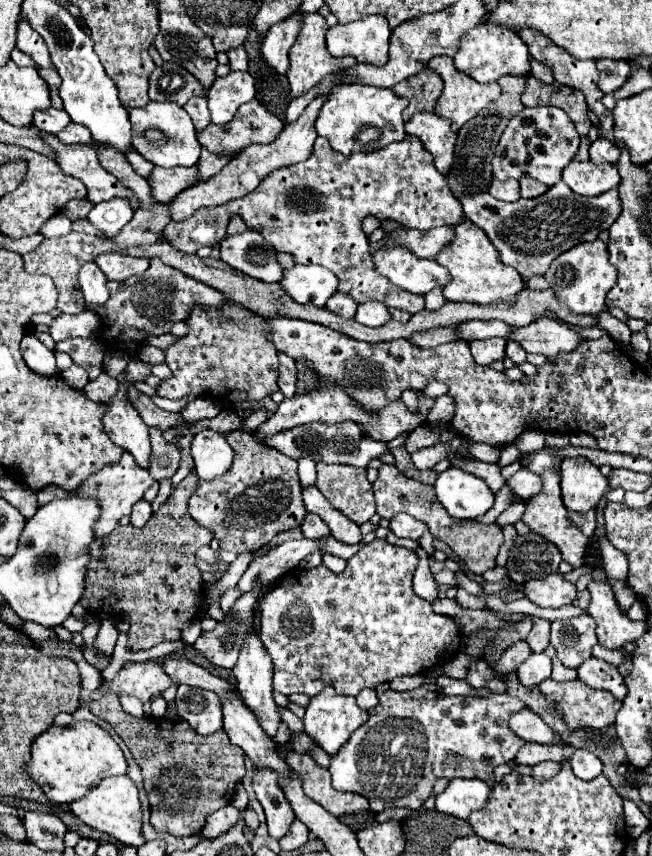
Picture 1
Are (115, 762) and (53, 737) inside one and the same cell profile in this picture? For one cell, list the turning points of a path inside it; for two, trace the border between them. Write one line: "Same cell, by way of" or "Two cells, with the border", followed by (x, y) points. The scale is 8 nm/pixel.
Same cell, by way of (78, 753), (59, 749)

